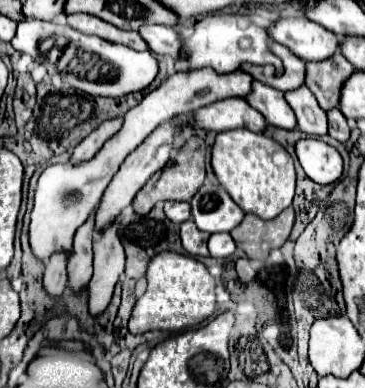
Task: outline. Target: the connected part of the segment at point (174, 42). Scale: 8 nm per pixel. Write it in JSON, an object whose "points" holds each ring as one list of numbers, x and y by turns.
{"points":[[143,25,143,29,139,29,139,35,147,41,149,49,161,55,169,55,173,59,179,57,179,49,181,49,181,39,177,37,177,33,167,27,167,25]]}

